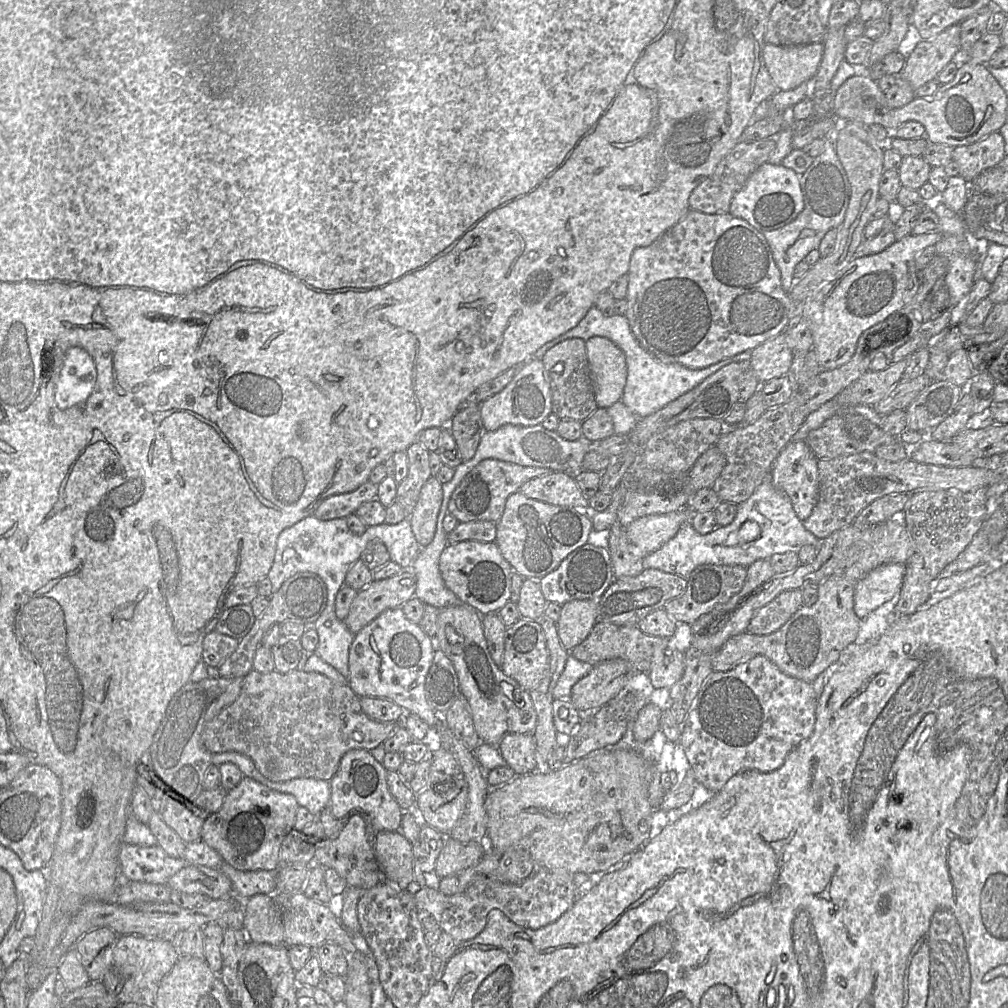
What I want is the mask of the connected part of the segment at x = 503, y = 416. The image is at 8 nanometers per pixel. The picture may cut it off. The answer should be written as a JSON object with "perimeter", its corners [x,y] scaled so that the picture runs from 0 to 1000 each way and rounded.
{"perimeter":[[[536,356],[521,359],[508,377],[495,390],[476,401],[477,415],[482,428],[491,428],[501,421],[531,423],[548,409],[547,388]]]}

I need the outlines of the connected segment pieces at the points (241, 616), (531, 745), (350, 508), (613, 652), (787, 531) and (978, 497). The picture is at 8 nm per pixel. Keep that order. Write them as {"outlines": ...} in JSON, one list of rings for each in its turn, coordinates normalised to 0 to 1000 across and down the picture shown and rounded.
{"outlines":[[[[248,599],[224,602],[220,606],[212,625],[238,635],[248,626],[253,614]]],[[[528,727],[501,729],[493,739],[502,755],[513,770],[532,765],[532,736]]],[[[364,477],[349,488],[332,490],[321,495],[311,511],[316,516],[343,514],[351,510],[358,500],[373,493],[374,481]]],[[[591,617],[581,634],[570,641],[565,648],[571,654],[587,660],[606,654],[619,654],[629,665],[643,667],[650,645],[661,643],[664,637],[663,633],[642,630],[632,621]]],[[[764,469],[738,498],[730,501],[727,517],[720,522],[712,522],[699,531],[691,529],[685,517],[676,521],[672,530],[653,546],[640,551],[638,564],[649,563],[674,570],[681,575],[694,561],[736,561],[742,563],[752,555],[764,553],[777,545],[792,545],[798,541],[813,543],[814,536],[802,527],[788,508],[782,491],[771,486]]],[[[945,484],[902,490],[895,508],[907,549],[898,559],[898,570],[886,613],[907,609],[925,598],[924,590],[932,569],[958,545],[978,515],[979,485],[956,488]]]]}

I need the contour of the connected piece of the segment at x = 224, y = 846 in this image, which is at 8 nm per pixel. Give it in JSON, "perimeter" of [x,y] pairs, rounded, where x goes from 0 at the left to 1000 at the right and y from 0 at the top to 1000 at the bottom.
{"perimeter":[[[241,770],[239,775],[226,785],[219,802],[203,813],[198,834],[214,844],[222,857],[235,863],[273,864],[278,860],[279,837],[283,829],[292,821],[296,802],[297,798],[290,788],[268,783],[251,772]]]}

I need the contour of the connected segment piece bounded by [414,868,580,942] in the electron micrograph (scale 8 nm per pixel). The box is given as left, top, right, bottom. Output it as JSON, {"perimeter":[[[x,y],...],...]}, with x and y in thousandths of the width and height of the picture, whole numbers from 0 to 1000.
{"perimeter":[[[532,861],[527,869],[514,877],[474,869],[458,886],[441,888],[435,882],[422,879],[411,887],[411,892],[415,904],[424,904],[439,925],[453,935],[460,935],[471,931],[481,922],[488,903],[496,903],[509,916],[520,921],[534,922],[550,915],[575,891],[569,867],[561,862]]]}

